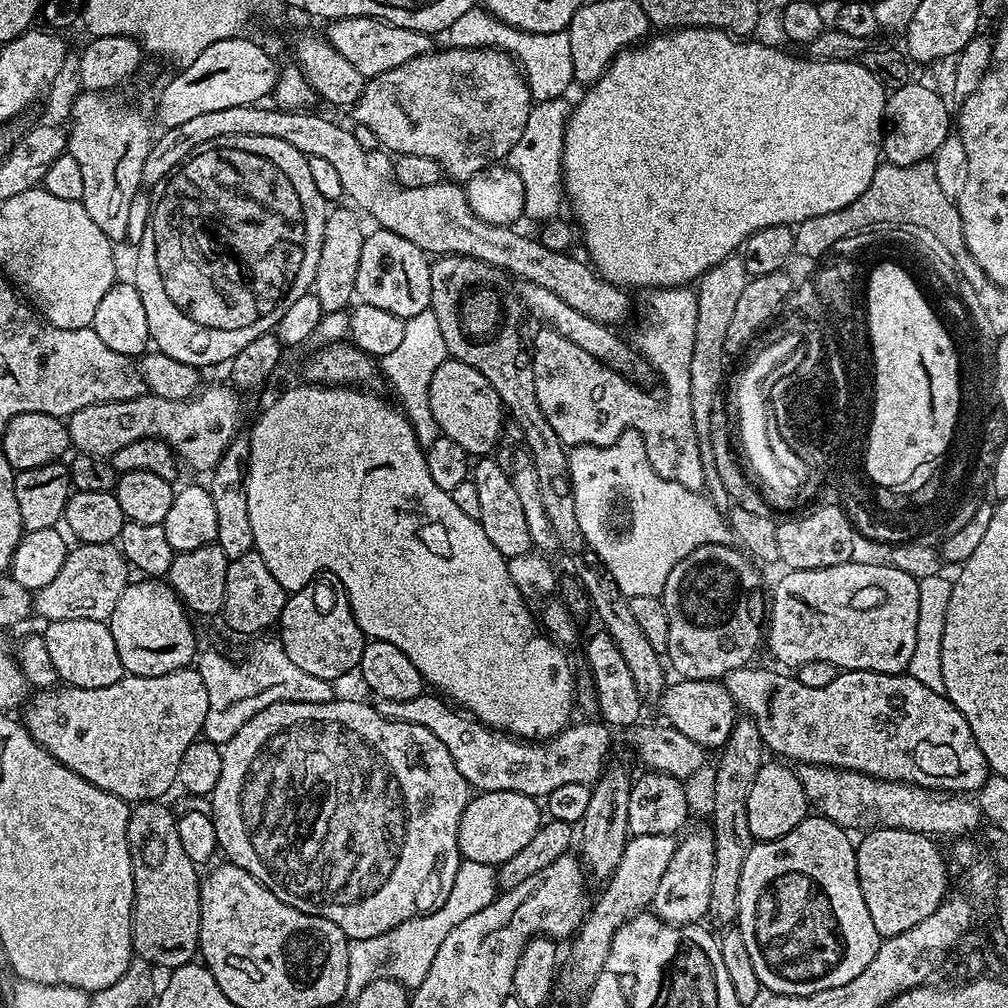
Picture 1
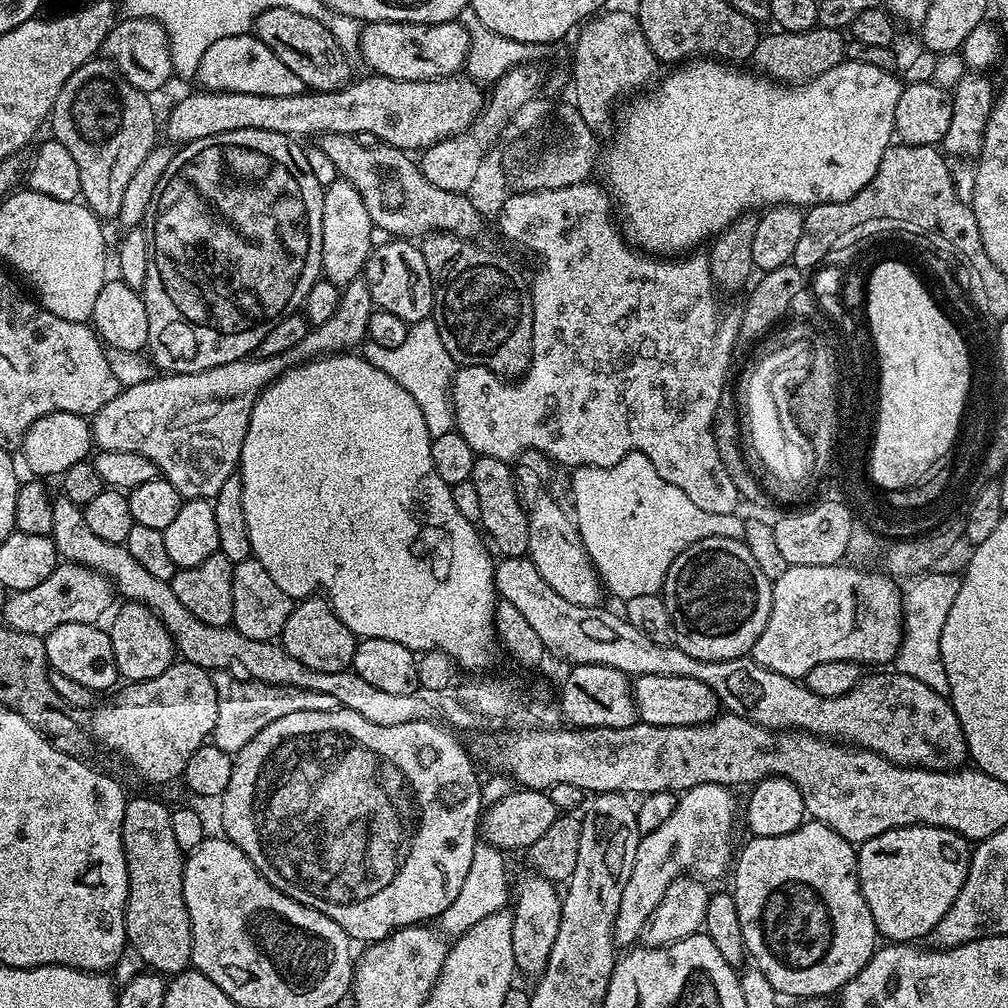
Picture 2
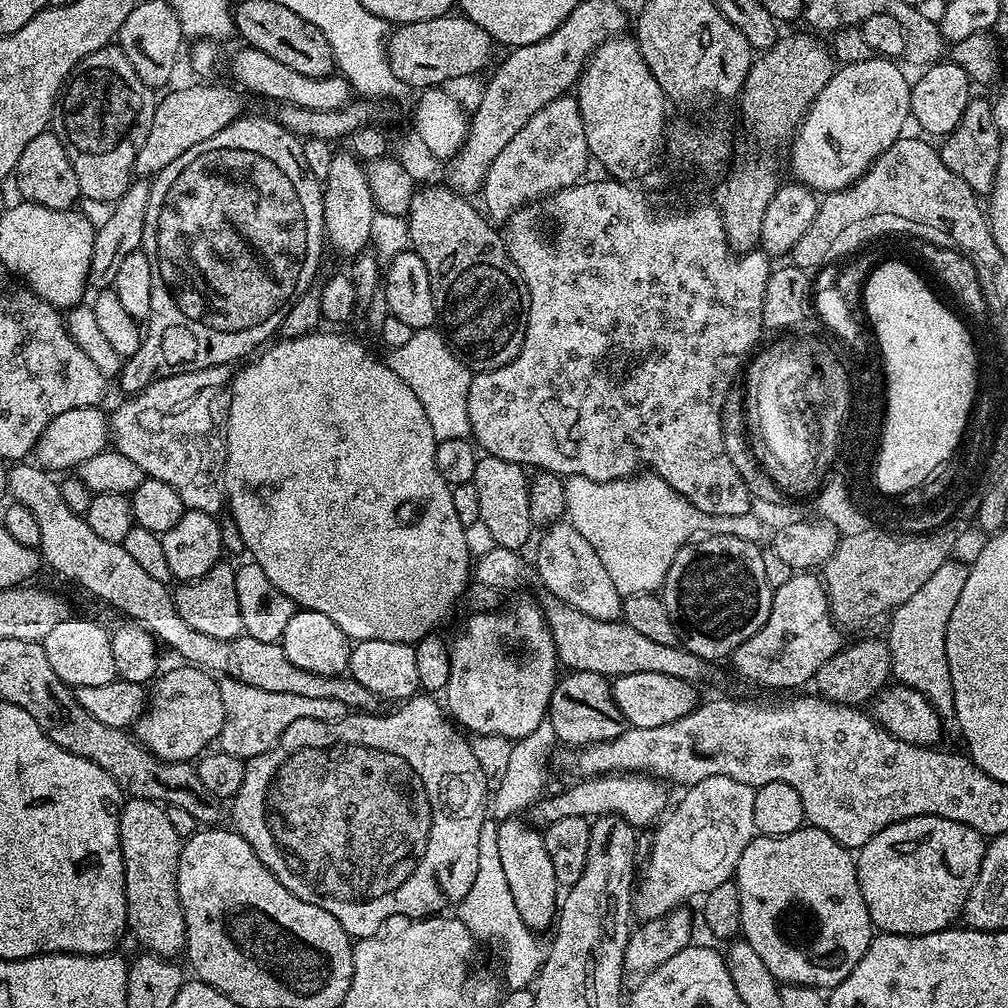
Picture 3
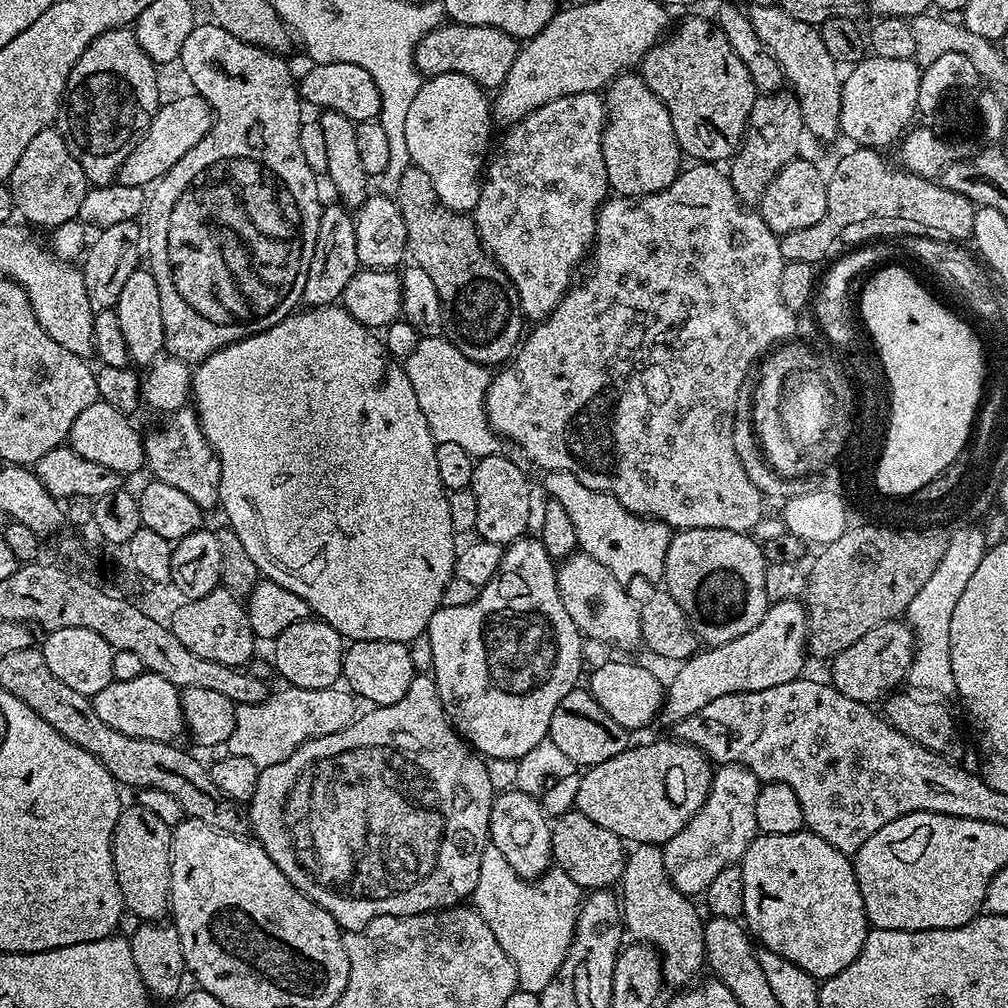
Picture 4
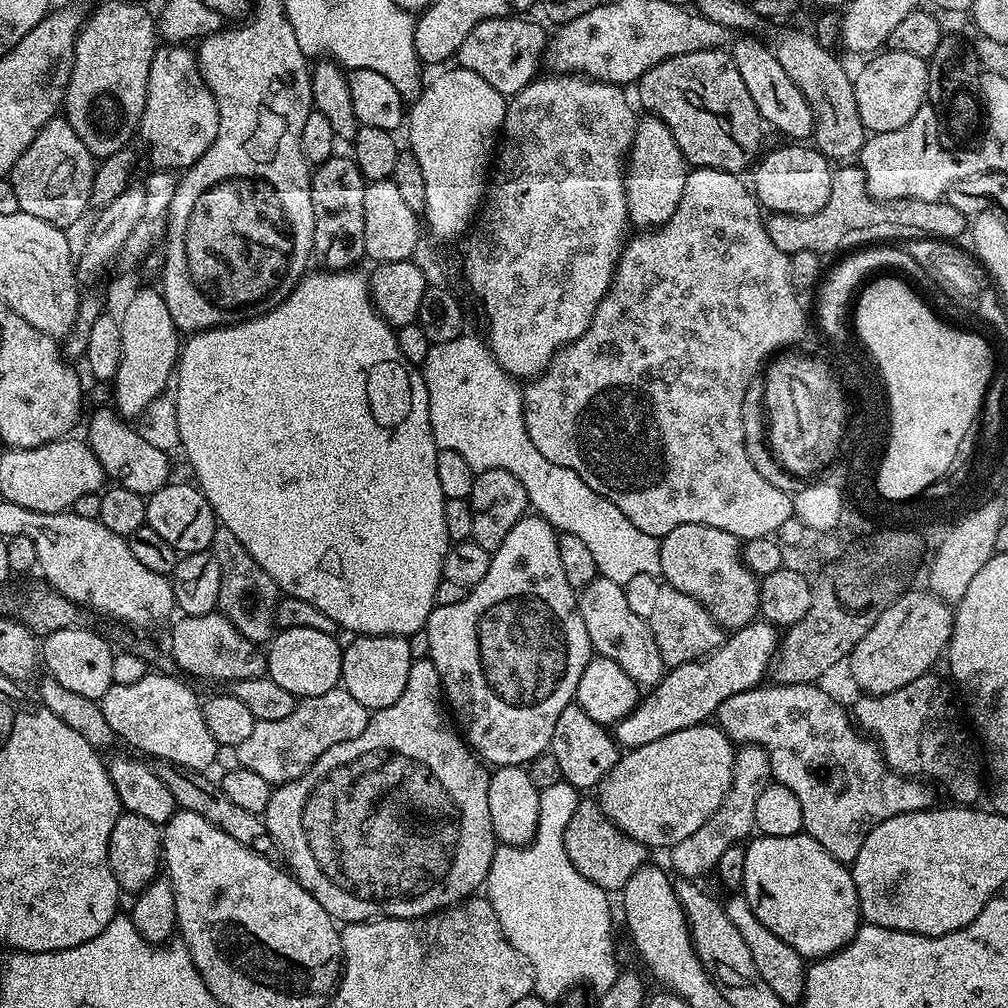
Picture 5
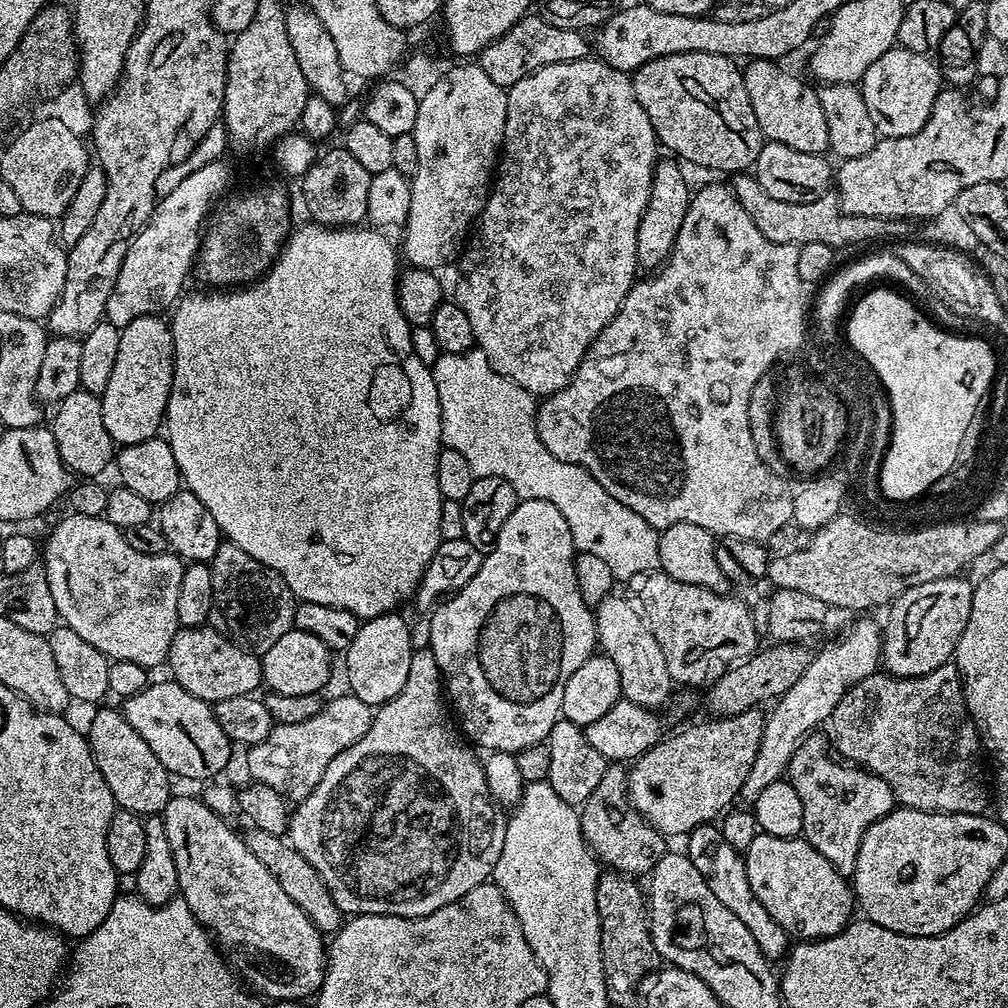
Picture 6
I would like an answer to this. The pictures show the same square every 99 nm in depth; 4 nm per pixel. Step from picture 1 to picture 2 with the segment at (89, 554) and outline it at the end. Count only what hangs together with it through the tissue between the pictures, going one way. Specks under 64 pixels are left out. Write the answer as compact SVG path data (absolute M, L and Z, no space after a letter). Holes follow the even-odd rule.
M60 562L46 582L38 582L38 586L31 590L14 592L7 597L9 600L4 604L3 623L19 632L45 637L50 630L58 630L58 626L66 626L70 622L96 624L99 616L108 607L113 607L112 596L112 584L102 573L81 564Z

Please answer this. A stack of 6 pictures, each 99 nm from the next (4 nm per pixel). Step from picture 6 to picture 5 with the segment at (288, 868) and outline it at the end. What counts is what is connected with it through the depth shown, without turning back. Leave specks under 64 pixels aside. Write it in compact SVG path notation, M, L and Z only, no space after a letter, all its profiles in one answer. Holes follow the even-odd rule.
M163 762L157 763L155 769L158 778L166 782L170 794L174 794L177 805L183 811L202 814L202 818L206 818L212 824L218 825L223 832L230 834L234 842L242 842L242 846L246 846L251 852L257 852L259 856L271 857L277 851L276 844L264 824L263 815L250 810L241 810L235 802L230 802L230 798L226 798L226 794L220 789L219 783L215 779L211 780L208 774Z

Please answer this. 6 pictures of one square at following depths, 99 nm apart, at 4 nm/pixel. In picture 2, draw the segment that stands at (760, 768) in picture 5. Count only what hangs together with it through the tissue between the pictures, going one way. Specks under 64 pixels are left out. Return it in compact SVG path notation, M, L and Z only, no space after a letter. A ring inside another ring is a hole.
M703 784L702 786L694 786L689 792L683 793L677 799L676 805L674 806L674 812L670 814L670 818L667 818L666 822L663 822L662 826L658 826L656 830L651 830L650 833L641 835L640 841L638 842L638 854L634 854L634 870L630 870L630 879L626 882L626 888L622 893L622 900L618 905L617 917L614 918L613 924L613 938L617 945L628 944L624 946L632 946L637 943L640 939L640 931L646 926L646 922L650 918L650 914L654 914L654 906L658 906L658 902L662 902L662 894L666 894L666 890L670 890L670 884L675 880L687 877L691 874L693 877L699 878L705 882L713 882L724 871L729 871L730 865L734 860L734 848L732 852L732 827L736 824L736 800L731 796L729 789L723 784Z

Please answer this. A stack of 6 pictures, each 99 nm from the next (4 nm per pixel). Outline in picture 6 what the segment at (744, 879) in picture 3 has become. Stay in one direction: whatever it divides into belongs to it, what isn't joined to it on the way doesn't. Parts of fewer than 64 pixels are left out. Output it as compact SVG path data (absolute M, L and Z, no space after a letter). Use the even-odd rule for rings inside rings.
M757 834L743 857L746 878L750 878L750 887L754 894L758 894L758 902L766 906L766 914L770 914L770 918L774 918L774 922L778 922L789 937L800 942L830 938L847 928L853 919L854 893L851 883L841 872L834 870L834 866L830 866L830 862L826 862L826 858L822 858L822 854L818 854L818 850L814 850L807 840Z

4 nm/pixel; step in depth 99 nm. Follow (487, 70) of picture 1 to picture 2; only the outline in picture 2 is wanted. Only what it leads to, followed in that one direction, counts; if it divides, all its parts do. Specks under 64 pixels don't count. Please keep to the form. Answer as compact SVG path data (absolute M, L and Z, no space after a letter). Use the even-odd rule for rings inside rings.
M368 74L365 80L349 83L337 92L305 90L281 96L195 90L169 110L168 121L165 124L163 121L162 128L168 131L167 139L176 146L230 130L270 130L293 138L319 138L331 132L356 137L359 132L365 132L378 134L380 142L392 148L423 150L471 128L484 111L486 92L483 90L464 74L443 76L440 80L399 80Z

